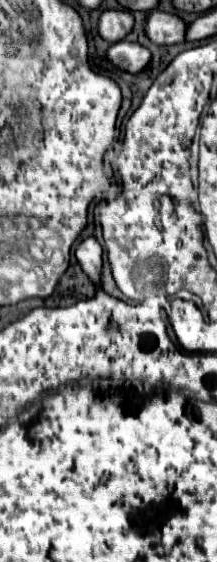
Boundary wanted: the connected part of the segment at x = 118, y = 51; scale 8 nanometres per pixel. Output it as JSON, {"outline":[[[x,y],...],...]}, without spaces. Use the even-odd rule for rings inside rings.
{"outline":[[[115,42],[107,48],[107,62],[119,70],[137,74],[141,72],[147,62],[151,60],[151,54],[145,46],[141,44],[133,44],[133,42]]]}

